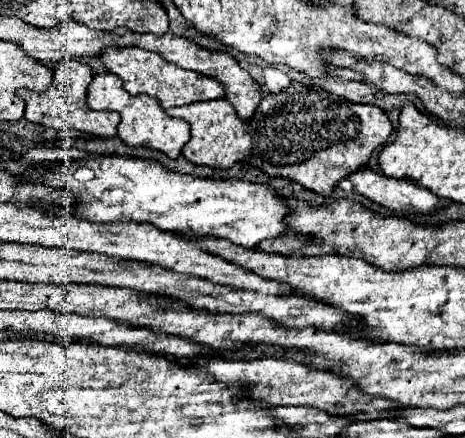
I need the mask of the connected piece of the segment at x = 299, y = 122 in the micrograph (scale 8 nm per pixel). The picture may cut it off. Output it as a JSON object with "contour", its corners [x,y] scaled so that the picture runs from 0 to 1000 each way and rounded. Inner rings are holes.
{"contour":[[[628,189],[602,217],[581,212],[572,221],[594,221],[594,253],[611,253],[611,299],[606,299],[606,267],[602,267],[602,285],[598,285],[602,295],[594,295],[589,267],[585,267],[585,276],[563,276],[572,299],[559,295],[559,326],[546,322],[542,295],[533,290],[533,281],[525,281],[512,267],[512,258],[499,249],[499,240],[486,226],[404,235],[404,240],[391,240],[391,244],[357,249],[361,263],[391,267],[396,276],[409,281],[409,322],[396,331],[391,354],[417,377],[447,377],[447,381],[477,381],[477,386],[499,381],[512,368],[525,368],[533,377],[563,386],[581,404],[628,409],[628,413],[654,422],[658,432],[705,450],[740,404],[748,404],[761,390],[783,386],[796,368],[800,345],[813,331],[830,326],[834,308],[843,304],[839,272],[830,267],[830,258],[817,244],[809,244],[809,240],[766,240],[766,235],[753,235],[753,231],[727,221],[727,217],[701,212],[688,199],[654,199],[645,189]]]}

